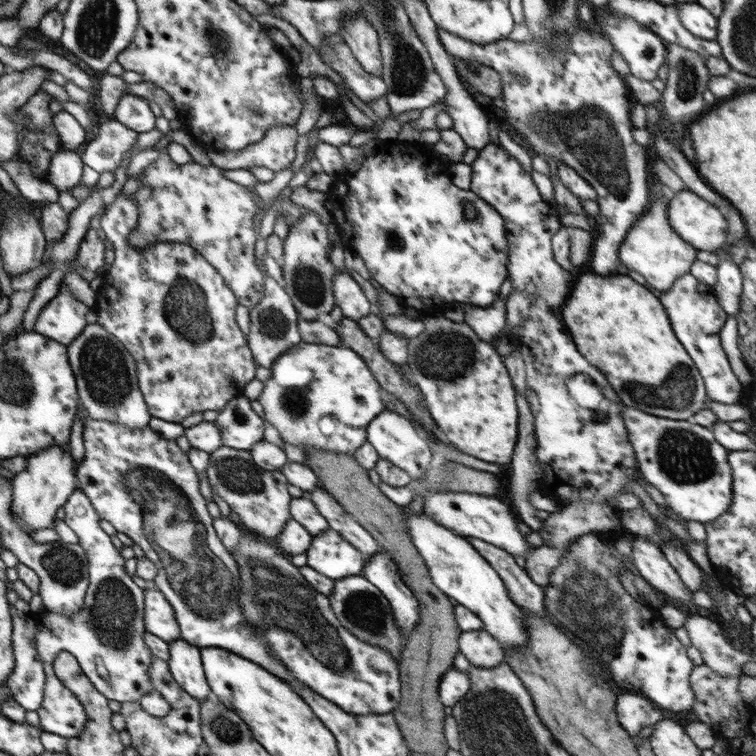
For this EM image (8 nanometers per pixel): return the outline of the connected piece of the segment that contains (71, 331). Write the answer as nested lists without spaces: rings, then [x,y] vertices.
[[[61,284],[58,294],[42,308],[33,331],[69,345],[82,334],[86,326],[86,312],[86,302],[82,304],[68,285]]]

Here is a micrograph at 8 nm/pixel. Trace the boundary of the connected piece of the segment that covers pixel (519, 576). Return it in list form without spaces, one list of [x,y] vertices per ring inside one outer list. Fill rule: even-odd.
[[[466,537],[482,558],[496,570],[504,581],[509,597],[514,604],[533,614],[546,615],[543,587],[538,586],[520,567],[507,550],[488,544],[478,538]]]

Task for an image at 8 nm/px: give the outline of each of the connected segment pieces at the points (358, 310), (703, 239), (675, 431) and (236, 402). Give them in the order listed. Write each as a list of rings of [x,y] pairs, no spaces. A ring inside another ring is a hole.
[[[338,270],[333,276],[333,293],[335,302],[342,309],[344,317],[354,321],[371,314],[374,309],[363,288],[349,272]]]
[[[688,190],[669,200],[667,217],[676,234],[697,251],[716,253],[727,244],[726,218],[716,206]]]
[[[626,408],[621,412],[629,432],[629,441],[634,447],[638,474],[662,493],[666,504],[683,520],[707,523],[716,520],[730,508],[733,499],[733,476],[728,463],[729,450],[724,448],[711,429],[692,424],[689,420],[670,420],[652,416],[640,409]]]
[[[242,394],[232,398],[219,411],[215,420],[224,446],[250,451],[252,446],[264,439],[264,420],[254,413],[250,400]]]

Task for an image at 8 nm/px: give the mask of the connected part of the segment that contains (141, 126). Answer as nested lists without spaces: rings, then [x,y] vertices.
[[[126,94],[120,97],[114,109],[114,118],[124,123],[128,128],[135,130],[138,134],[150,132],[156,126],[156,116],[152,114],[146,99],[142,100],[136,95]]]

